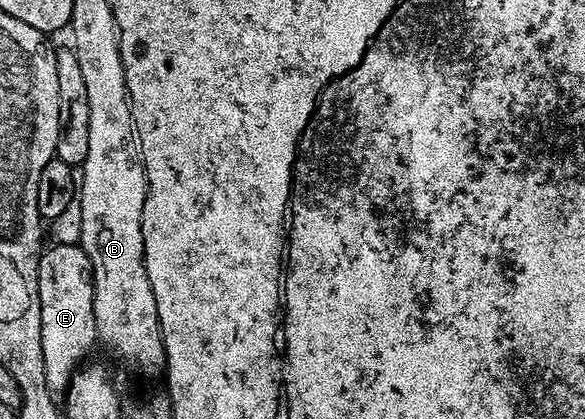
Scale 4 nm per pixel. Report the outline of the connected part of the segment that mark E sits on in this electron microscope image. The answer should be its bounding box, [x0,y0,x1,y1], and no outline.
[37,245,98,392]

